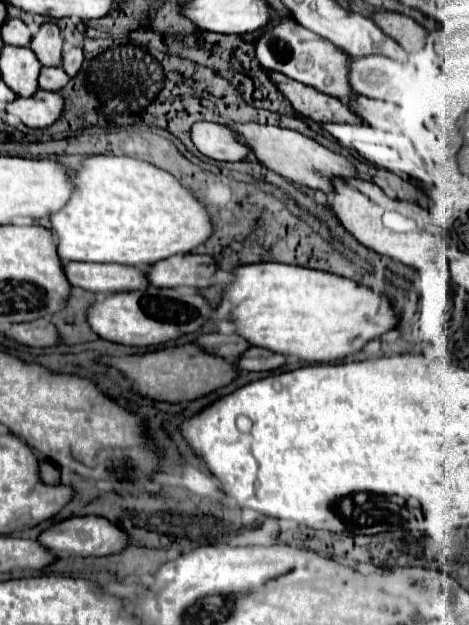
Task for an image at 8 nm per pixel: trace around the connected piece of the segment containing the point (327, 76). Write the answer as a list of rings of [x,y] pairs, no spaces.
[[[283,17],[279,23],[263,29],[259,39],[255,41],[255,57],[265,69],[279,71],[303,85],[313,87],[319,93],[327,93],[333,97],[349,97],[353,93],[347,81],[345,53],[339,51],[331,41],[301,27],[291,17]]]

